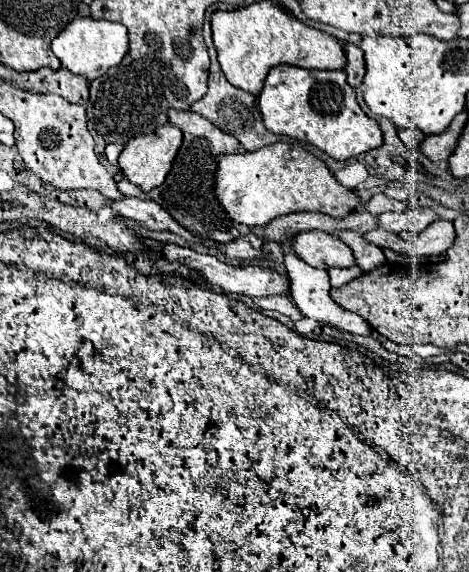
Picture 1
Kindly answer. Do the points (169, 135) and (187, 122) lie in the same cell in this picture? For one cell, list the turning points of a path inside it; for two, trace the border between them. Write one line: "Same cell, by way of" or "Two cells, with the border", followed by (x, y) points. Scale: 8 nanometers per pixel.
Two cells, with the border (121, 176), (125, 176), (145, 193), (160, 187), (165, 182), (169, 171), (172, 169), (183, 138), (182, 131), (169, 122)

